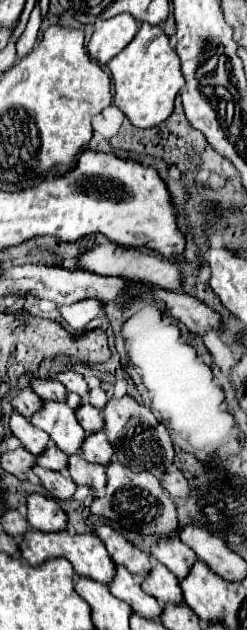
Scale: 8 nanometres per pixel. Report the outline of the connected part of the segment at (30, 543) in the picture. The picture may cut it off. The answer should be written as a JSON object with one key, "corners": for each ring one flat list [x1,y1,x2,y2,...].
{"corners":[[27,531,23,535,23,541,21,541,19,547,21,547,21,557,33,567,43,565,47,559,65,557,67,561,71,561,71,565,73,565,73,569,75,569,75,573,79,577,89,577,89,579,105,583,105,585,109,585,113,581,113,577,115,577,117,565,111,561,111,557,105,551,103,541,97,535,77,535,77,533,71,535,69,531,59,531,59,533]]}

